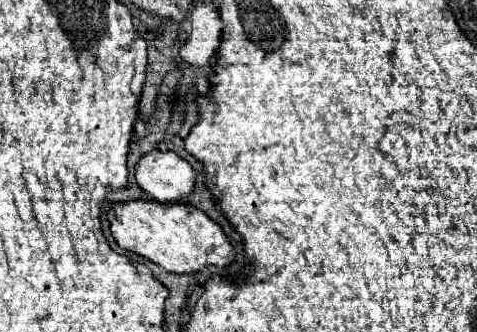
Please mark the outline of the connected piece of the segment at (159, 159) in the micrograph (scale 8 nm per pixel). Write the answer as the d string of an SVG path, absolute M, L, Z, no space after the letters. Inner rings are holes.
M153 150L135 168L137 184L157 202L175 204L187 200L195 190L195 168L175 152Z

